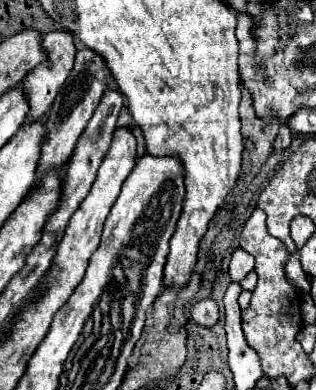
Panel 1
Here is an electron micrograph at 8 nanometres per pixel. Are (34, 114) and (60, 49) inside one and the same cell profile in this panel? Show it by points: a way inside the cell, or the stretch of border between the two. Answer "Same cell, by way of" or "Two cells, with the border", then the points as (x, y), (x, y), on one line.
Same cell, by way of (43, 86), (52, 76), (54, 61)

